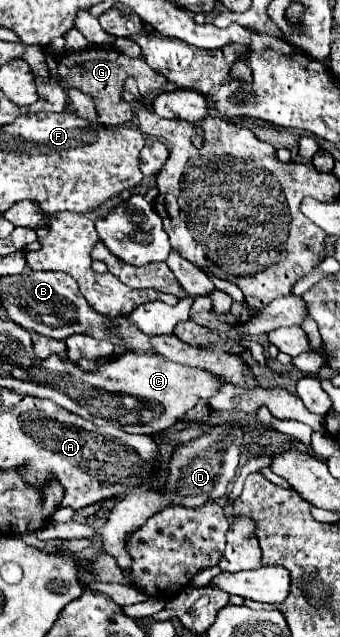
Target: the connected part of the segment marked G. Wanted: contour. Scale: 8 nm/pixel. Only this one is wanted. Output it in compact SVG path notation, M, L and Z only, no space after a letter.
M96 47L96 49L86 49L82 53L70 53L66 57L66 52L58 61L58 77L57 82L66 89L66 87L78 87L82 89L86 95L92 95L96 101L96 111L98 111L98 123L106 125L106 127L116 127L116 125L124 125L128 123L134 113L130 103L122 101L120 93L124 91L124 79L126 77L134 77L138 83L138 89L142 95L146 95L148 91L158 89L162 83L166 83L166 79L156 73L154 69L148 69L146 61L142 59L132 59L124 53L118 53L114 49L106 49L106 47Z

